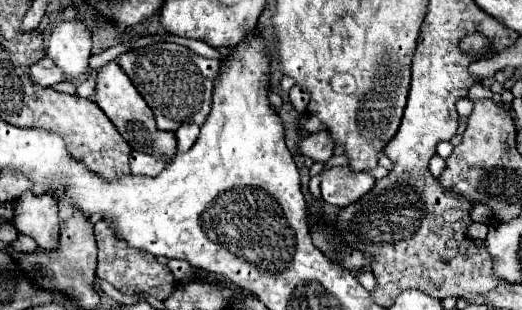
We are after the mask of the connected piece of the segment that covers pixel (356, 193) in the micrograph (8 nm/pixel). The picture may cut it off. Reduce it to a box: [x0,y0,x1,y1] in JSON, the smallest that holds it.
[321,166,375,206]

